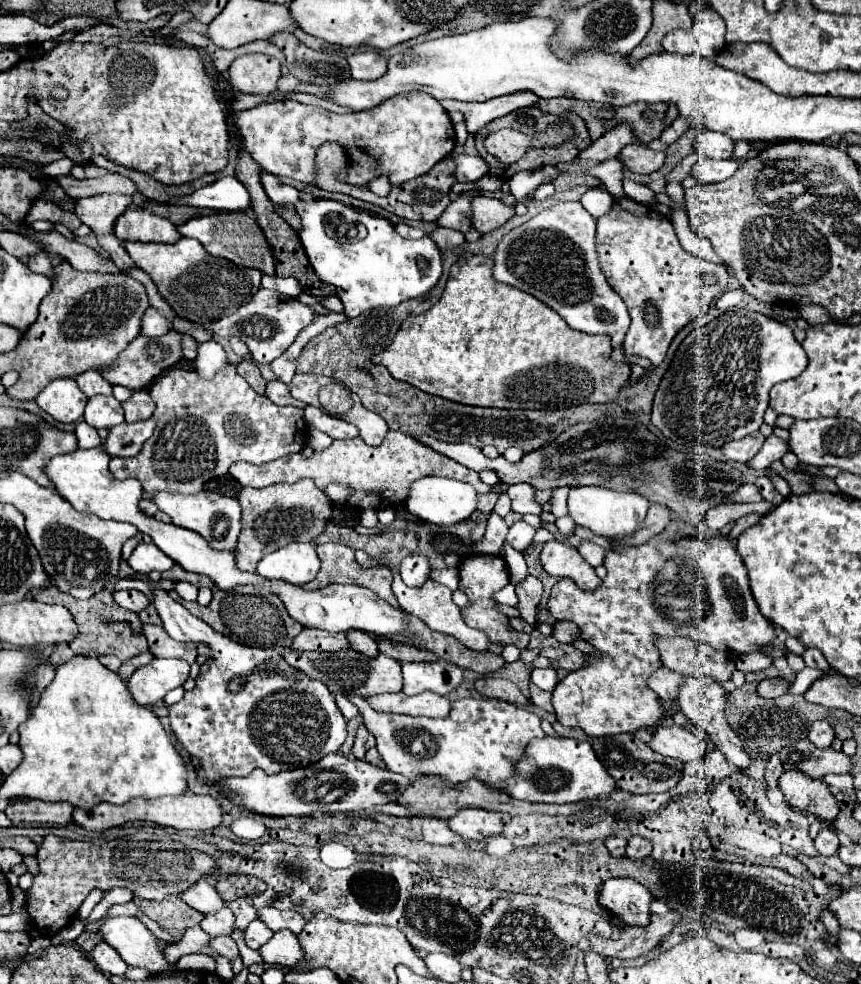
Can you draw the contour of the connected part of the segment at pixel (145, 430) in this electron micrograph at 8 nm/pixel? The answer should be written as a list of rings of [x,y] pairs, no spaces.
[[[140,420],[140,422],[122,422],[110,428],[108,438],[102,442],[102,448],[110,456],[136,456],[144,442],[154,432],[154,420]]]

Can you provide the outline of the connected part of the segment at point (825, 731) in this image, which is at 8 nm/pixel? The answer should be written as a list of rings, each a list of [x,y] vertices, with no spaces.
[[[818,720],[812,724],[812,728],[808,732],[808,740],[812,744],[816,744],[818,748],[828,748],[834,740],[834,730],[826,720]]]

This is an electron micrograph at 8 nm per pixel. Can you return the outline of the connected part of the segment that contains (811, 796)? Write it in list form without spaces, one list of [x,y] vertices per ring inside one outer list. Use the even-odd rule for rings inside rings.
[[[786,770],[780,776],[780,790],[784,792],[790,806],[810,812],[820,820],[832,822],[838,816],[838,804],[824,780],[808,778],[800,770]]]

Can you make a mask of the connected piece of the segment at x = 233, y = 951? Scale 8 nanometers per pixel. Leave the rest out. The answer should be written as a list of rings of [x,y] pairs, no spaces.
[[[220,936],[220,938],[210,938],[210,948],[230,960],[238,956],[238,946],[230,936]]]

